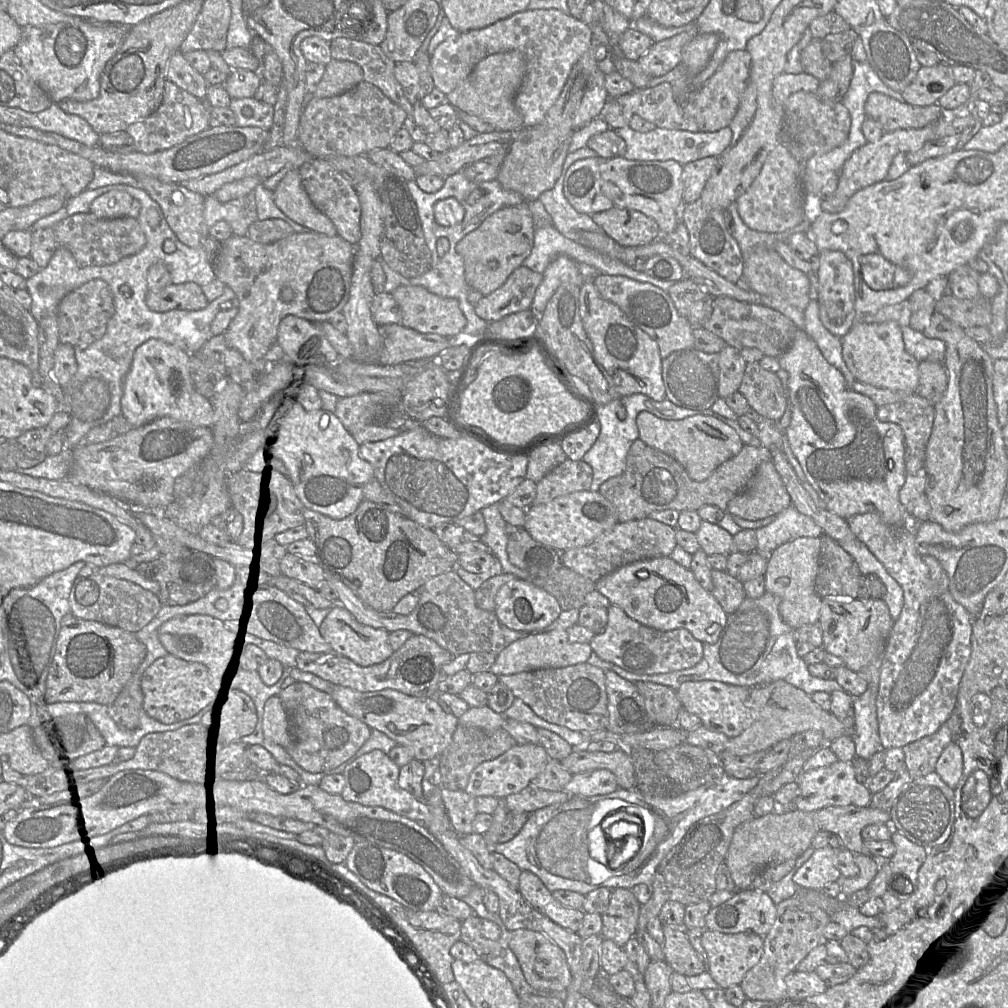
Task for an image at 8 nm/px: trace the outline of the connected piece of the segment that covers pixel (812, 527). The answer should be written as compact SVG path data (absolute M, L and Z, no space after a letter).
M789 506L765 527L755 530L757 552L769 556L777 547L801 537L821 537L822 529L808 516Z

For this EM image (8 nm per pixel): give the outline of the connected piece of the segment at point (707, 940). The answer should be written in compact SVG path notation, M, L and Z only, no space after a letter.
M705 929L702 945L709 960L708 972L722 990L739 985L746 973L761 959L764 951L764 937L754 933L725 934Z

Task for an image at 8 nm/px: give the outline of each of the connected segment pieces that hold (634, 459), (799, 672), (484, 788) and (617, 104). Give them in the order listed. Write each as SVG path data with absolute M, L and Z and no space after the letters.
M636 439L628 451L624 472L603 482L598 492L611 503L617 520L621 523L648 518L652 512L664 510L698 511L703 506L716 506L727 511L730 500L747 488L758 466L768 460L771 460L769 449L763 446L744 445L735 457L721 464L706 480L694 481L689 477L685 468L673 457L648 446L641 439Z
M765 592L759 598L748 598L739 608L727 616L726 624L719 640L714 644L704 643L702 659L693 667L663 674L639 675L626 671L619 666L602 660L592 652L587 663L605 672L614 669L614 672L623 679L636 682L653 682L668 686L673 690L687 681L714 680L731 685L753 687L762 686L777 680L784 680L808 695L818 691L829 694L833 691L843 690L834 680L825 680L812 676L806 662L796 651L796 630L787 625L779 614L779 599Z
M515 744L497 758L479 764L471 772L465 791L473 797L492 796L505 799L527 787L549 760L546 750L540 744Z
M669 82L660 83L651 88L635 89L630 93L609 98L599 118L603 118L609 128L617 130L629 126L634 115L653 123L658 128L699 132L696 122L684 114L681 103L675 99Z

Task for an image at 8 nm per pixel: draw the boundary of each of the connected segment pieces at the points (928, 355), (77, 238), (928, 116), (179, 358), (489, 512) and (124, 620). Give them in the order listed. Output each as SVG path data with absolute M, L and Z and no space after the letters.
M910 325L902 327L905 350L919 363L929 361L943 362L946 344L940 339L927 338L922 332L914 330Z
M77 213L66 217L53 227L31 230L30 257L39 268L45 268L58 247L68 249L81 267L114 264L138 253L146 244L145 234L137 220L129 216L106 219L94 214Z
M879 92L870 93L865 103L866 117L878 122L884 132L920 129L936 122L943 113L938 103L913 106Z
M150 339L134 352L129 372L123 382L122 415L133 427L155 419L170 417L194 426L213 424L214 409L210 399L199 394L190 375L191 355L159 339Z
M498 503L486 506L480 511L486 524L486 532L480 537L480 540L486 544L491 553L501 563L503 572L513 574L518 579L531 581L531 575L520 568L517 568L509 562L507 554L508 537L506 535L507 522L501 516Z
M105 574L82 576L75 581L70 594L70 610L74 617L94 620L136 633L147 626L163 604L158 595L123 578Z

